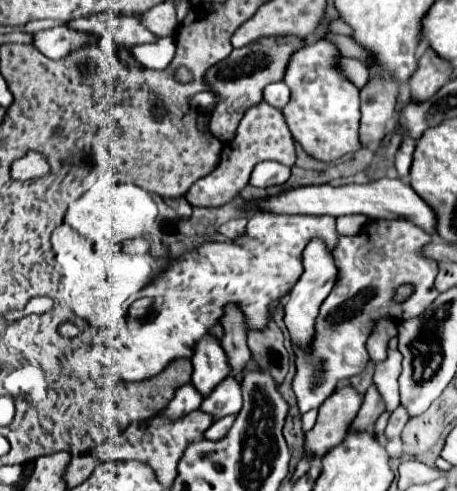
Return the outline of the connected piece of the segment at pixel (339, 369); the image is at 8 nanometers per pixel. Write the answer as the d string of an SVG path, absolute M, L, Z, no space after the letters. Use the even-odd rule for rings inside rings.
M370 220L360 234L338 236L334 258L340 268L340 278L330 296L320 306L310 352L294 346L296 376L292 380L292 388L302 414L318 408L336 390L340 380L352 378L366 368L368 354L364 344L374 324L382 316L406 320L410 316L422 314L426 304L434 302L438 296L438 290L434 288L438 264L418 256L422 244L428 244L430 240L430 234L422 232L408 220ZM402 284L412 284L414 294L406 302L394 304L394 290Z

